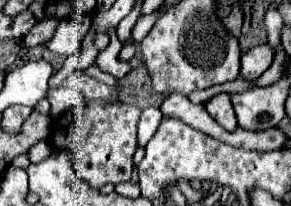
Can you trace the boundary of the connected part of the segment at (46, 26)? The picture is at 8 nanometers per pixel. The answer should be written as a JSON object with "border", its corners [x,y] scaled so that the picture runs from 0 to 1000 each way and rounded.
{"border":[[[148,92],[148,102],[134,102],[134,112],[79,180],[86,228],[120,228],[120,218],[155,209],[162,189],[175,189],[189,131],[196,131],[196,102],[189,102],[189,92]]]}

